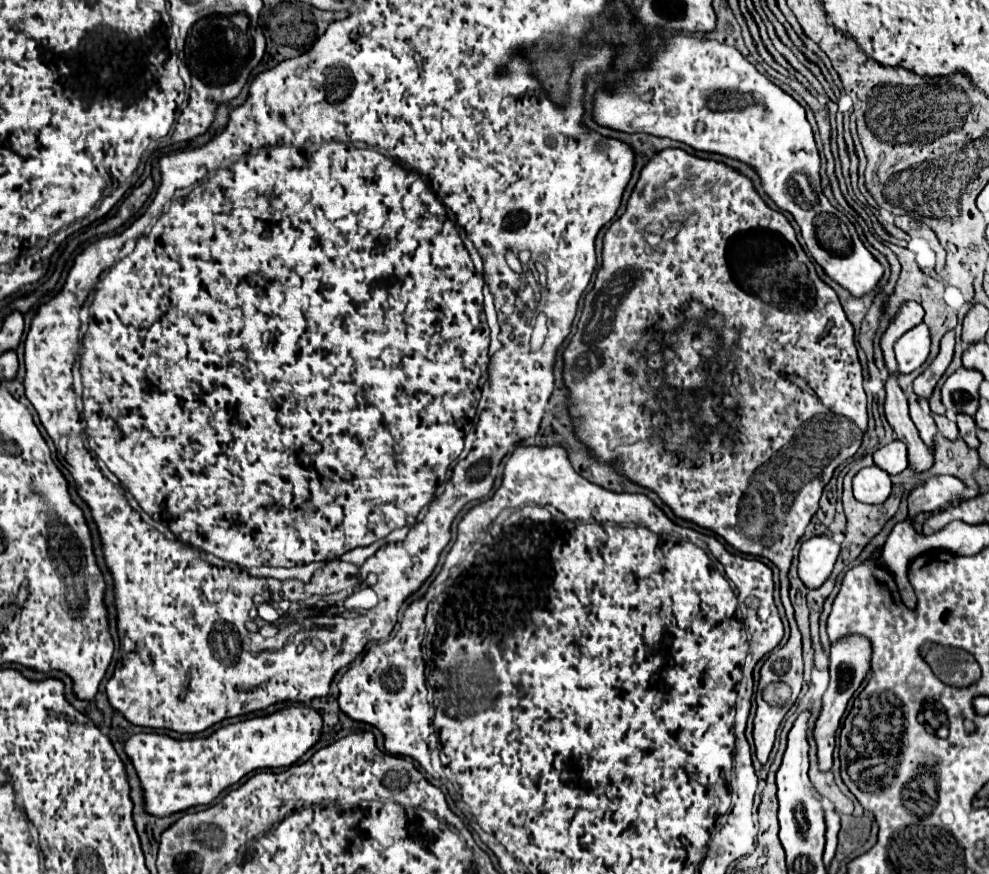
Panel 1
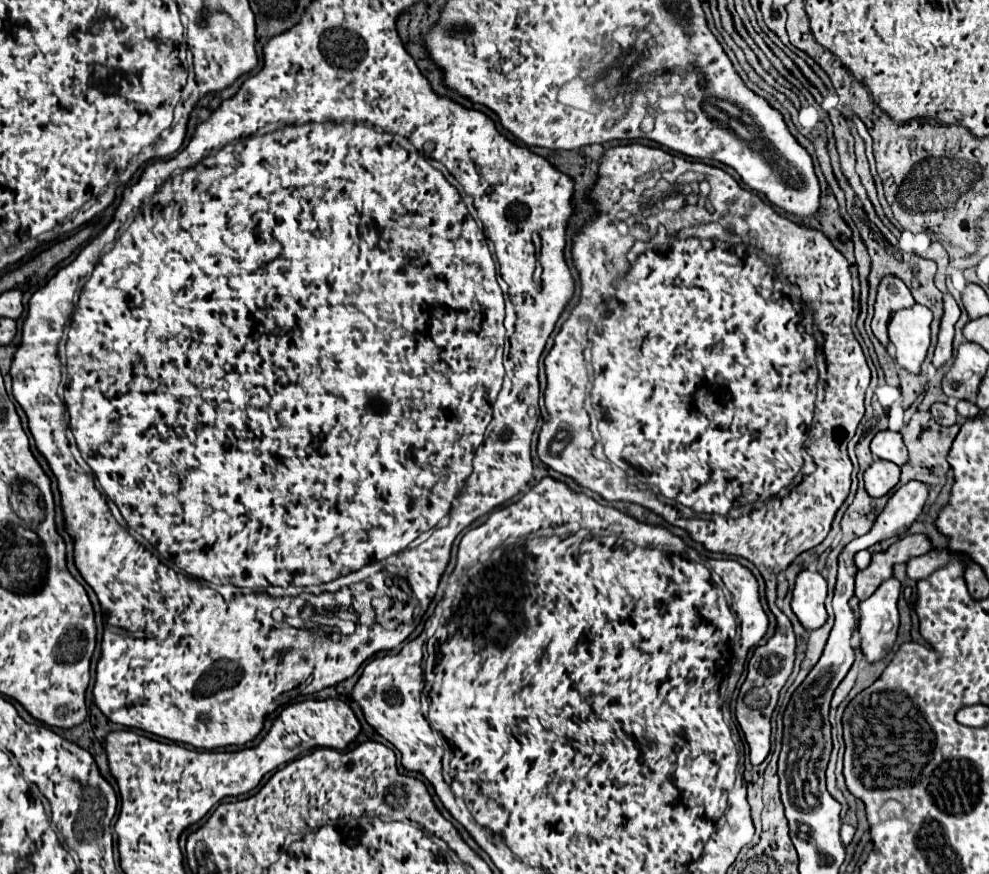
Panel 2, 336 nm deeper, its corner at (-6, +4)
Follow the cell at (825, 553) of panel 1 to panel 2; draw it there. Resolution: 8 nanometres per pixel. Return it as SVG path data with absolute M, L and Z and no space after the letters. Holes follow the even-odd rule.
M802 570L798 574L794 586L792 610L804 624L804 628L816 630L826 622L828 618L824 608L826 594L828 594L828 584L818 570Z

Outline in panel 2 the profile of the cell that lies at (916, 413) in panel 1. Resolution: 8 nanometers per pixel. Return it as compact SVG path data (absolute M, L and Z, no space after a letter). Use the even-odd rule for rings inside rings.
M916 304L914 308L894 314L888 324L890 342L896 346L896 360L910 374L920 374L920 366L930 346L932 312Z

